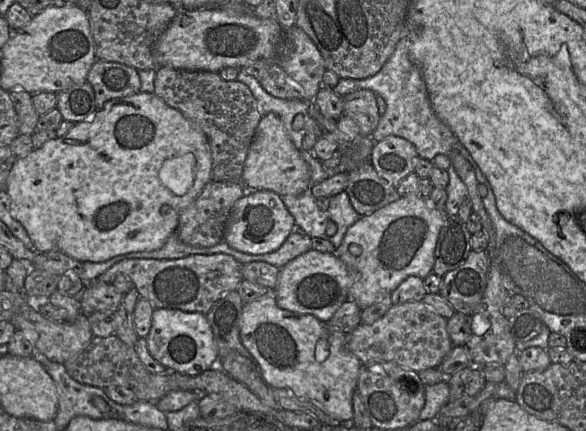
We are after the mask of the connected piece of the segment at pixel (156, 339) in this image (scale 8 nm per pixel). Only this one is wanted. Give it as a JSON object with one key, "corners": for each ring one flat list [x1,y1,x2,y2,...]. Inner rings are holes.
{"corners":[[155,308,152,326,146,337,151,356,167,370,196,376,218,365,218,350,205,314,175,308]]}

